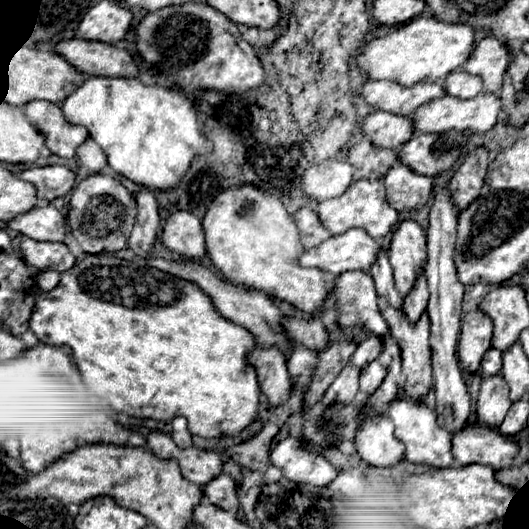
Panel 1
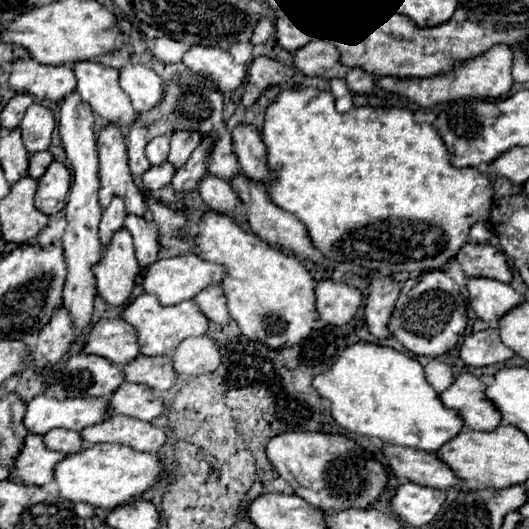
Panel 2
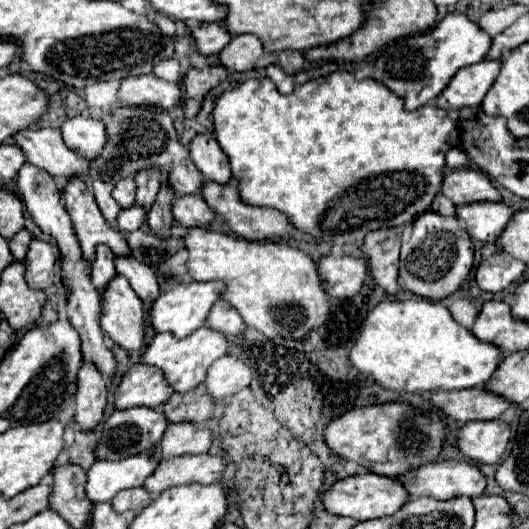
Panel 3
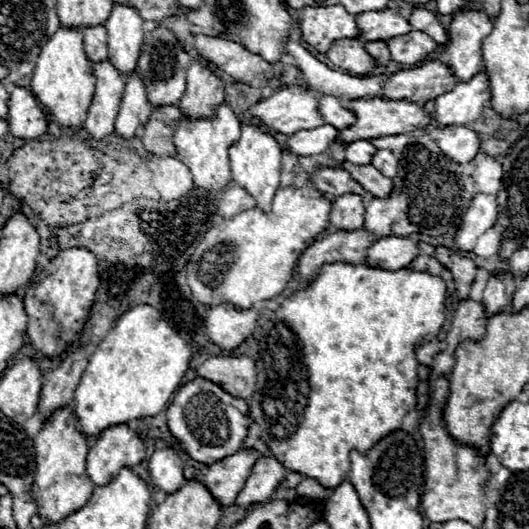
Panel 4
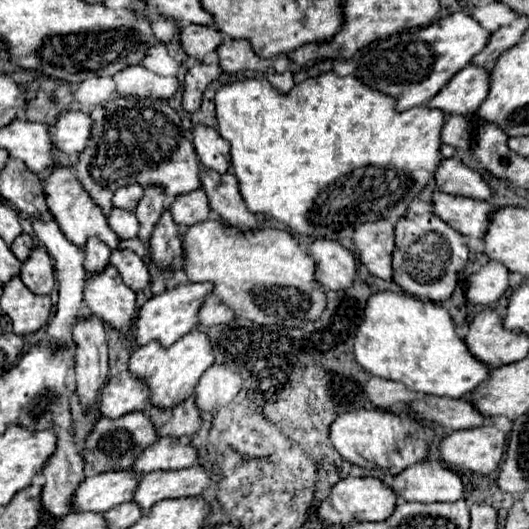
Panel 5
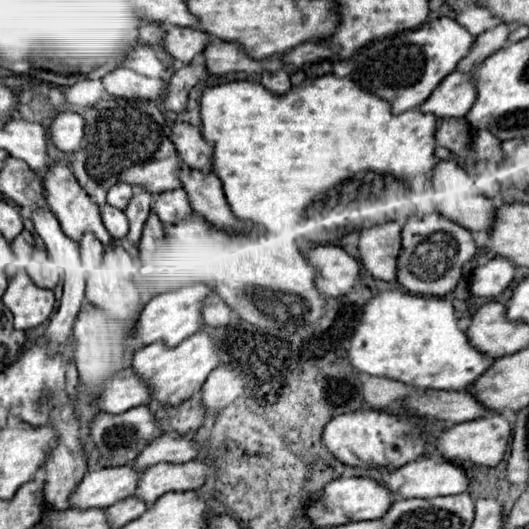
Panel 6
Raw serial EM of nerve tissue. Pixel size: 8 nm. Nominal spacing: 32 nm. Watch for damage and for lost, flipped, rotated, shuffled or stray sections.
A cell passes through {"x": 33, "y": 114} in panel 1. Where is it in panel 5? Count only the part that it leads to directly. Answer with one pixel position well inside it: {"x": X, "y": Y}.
{"x": 487, "y": 341}

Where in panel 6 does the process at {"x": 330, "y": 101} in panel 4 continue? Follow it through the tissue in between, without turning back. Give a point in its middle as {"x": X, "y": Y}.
{"x": 91, "y": 250}

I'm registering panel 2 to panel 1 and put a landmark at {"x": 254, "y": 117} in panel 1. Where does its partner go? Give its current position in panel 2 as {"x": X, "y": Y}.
{"x": 274, "y": 410}

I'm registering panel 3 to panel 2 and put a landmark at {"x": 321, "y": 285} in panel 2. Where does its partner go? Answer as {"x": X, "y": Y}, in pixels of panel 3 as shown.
{"x": 324, "y": 265}

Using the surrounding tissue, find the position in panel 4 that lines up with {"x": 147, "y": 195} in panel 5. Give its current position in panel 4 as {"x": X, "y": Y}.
{"x": 379, "y": 179}

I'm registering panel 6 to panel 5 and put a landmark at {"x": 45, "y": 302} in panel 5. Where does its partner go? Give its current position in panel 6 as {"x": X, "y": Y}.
{"x": 49, "y": 297}

